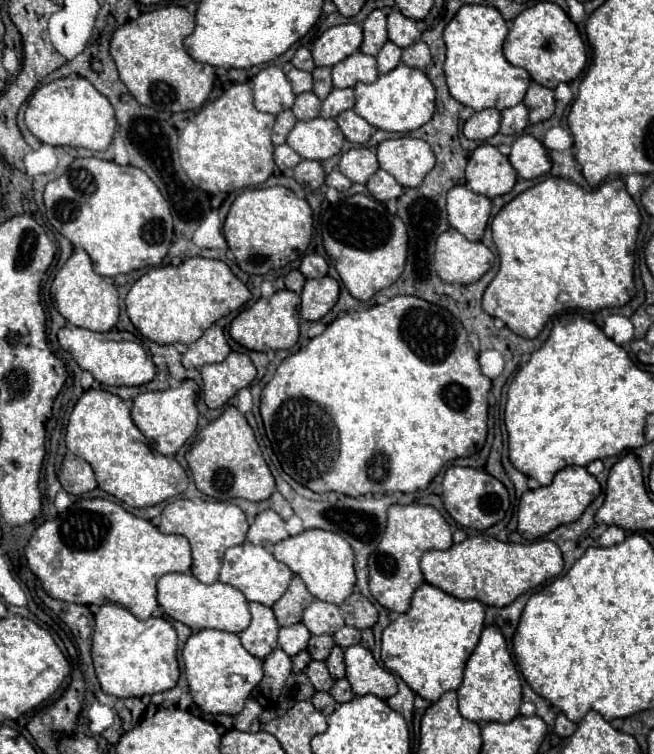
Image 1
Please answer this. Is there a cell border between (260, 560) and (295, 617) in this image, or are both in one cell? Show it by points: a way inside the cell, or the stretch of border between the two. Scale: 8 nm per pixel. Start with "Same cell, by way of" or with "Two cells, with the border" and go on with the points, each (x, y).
Two cells, with the border (272, 608), (272, 605), (288, 590), (293, 574)

